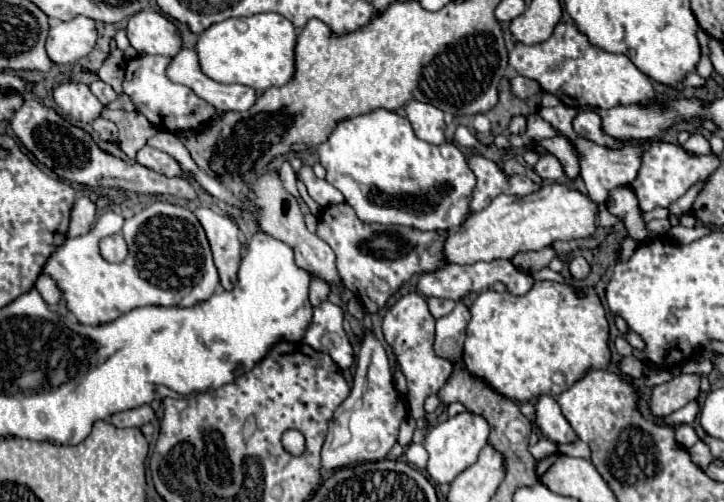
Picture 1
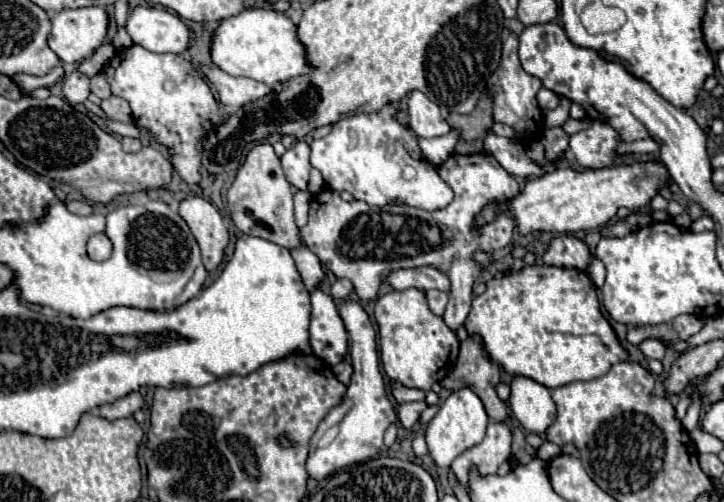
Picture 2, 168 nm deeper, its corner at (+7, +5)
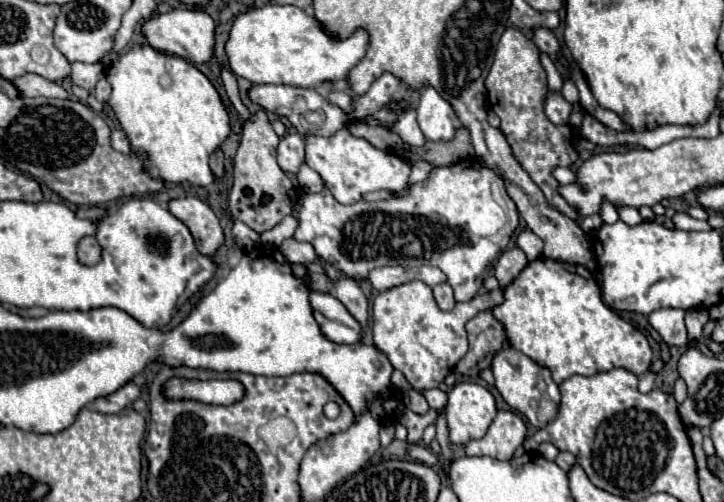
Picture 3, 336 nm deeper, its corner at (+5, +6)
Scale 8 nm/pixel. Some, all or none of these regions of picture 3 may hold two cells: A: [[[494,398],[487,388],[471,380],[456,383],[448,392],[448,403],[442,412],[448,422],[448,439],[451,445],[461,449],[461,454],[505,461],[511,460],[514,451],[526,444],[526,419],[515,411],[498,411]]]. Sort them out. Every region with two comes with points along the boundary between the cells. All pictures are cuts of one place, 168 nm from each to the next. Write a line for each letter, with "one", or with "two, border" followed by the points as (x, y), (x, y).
A: two, border (497, 410), (485, 433), (477, 439), (468, 441), (461, 449)

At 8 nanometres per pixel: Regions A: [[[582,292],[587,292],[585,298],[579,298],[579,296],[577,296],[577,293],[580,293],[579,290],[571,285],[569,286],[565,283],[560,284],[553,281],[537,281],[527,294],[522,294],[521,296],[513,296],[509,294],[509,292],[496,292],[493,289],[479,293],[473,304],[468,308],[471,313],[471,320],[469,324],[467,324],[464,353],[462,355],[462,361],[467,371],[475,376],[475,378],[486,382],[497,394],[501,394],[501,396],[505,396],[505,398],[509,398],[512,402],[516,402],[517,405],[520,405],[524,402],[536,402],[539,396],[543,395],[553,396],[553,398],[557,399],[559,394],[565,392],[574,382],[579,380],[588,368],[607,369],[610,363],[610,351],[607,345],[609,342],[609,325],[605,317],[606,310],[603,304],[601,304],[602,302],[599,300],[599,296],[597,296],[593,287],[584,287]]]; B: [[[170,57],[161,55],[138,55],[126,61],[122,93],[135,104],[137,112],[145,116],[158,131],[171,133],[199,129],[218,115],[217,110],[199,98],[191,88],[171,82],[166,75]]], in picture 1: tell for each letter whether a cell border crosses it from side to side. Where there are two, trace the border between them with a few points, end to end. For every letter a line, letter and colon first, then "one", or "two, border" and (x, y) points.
A: one
B: one

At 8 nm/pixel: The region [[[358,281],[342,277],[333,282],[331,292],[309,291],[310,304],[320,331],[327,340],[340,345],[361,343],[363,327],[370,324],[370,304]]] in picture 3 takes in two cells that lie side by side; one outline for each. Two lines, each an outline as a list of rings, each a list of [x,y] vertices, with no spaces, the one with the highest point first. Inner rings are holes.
[[[342,277],[333,282],[331,290],[334,292],[335,298],[344,304],[346,310],[361,324],[361,327],[366,327],[371,323],[371,301],[367,299],[360,288],[358,281],[351,280],[348,277]]]
[[[309,291],[310,304],[320,331],[327,340],[340,345],[361,343],[363,327],[346,310],[334,292]]]

